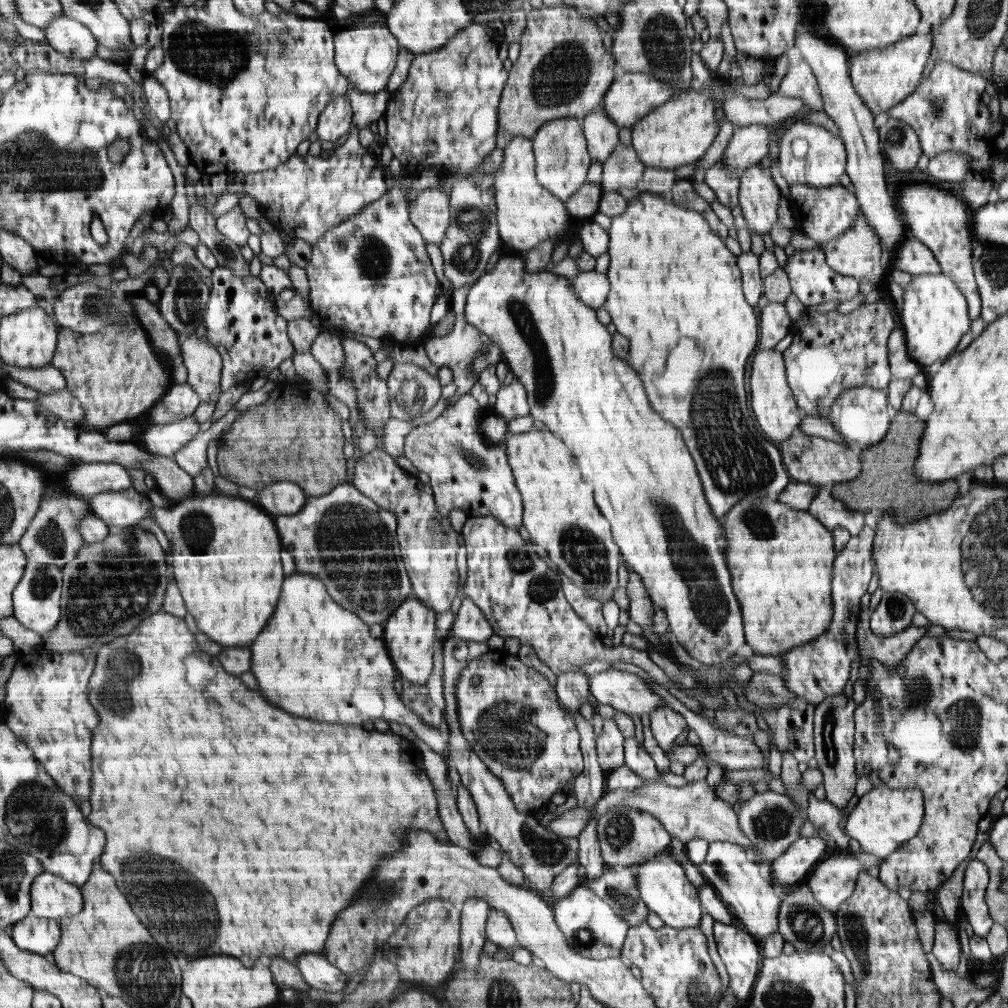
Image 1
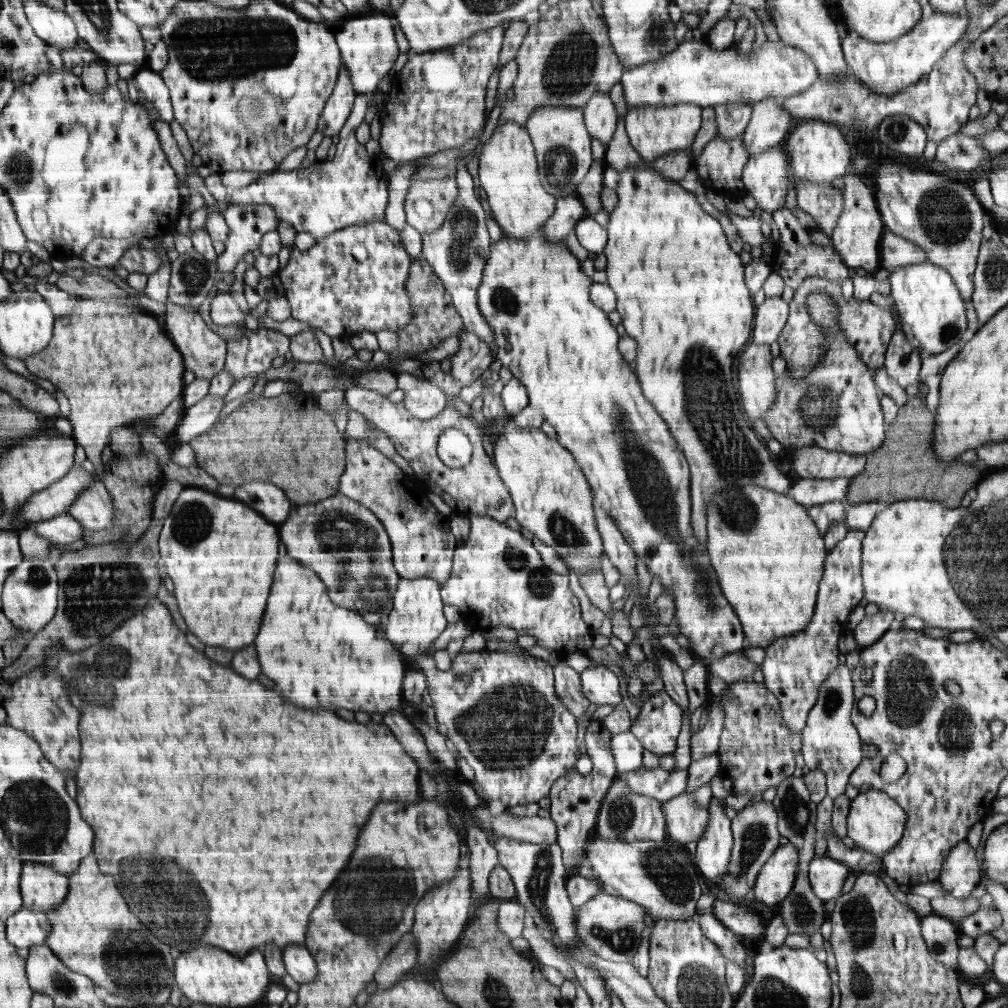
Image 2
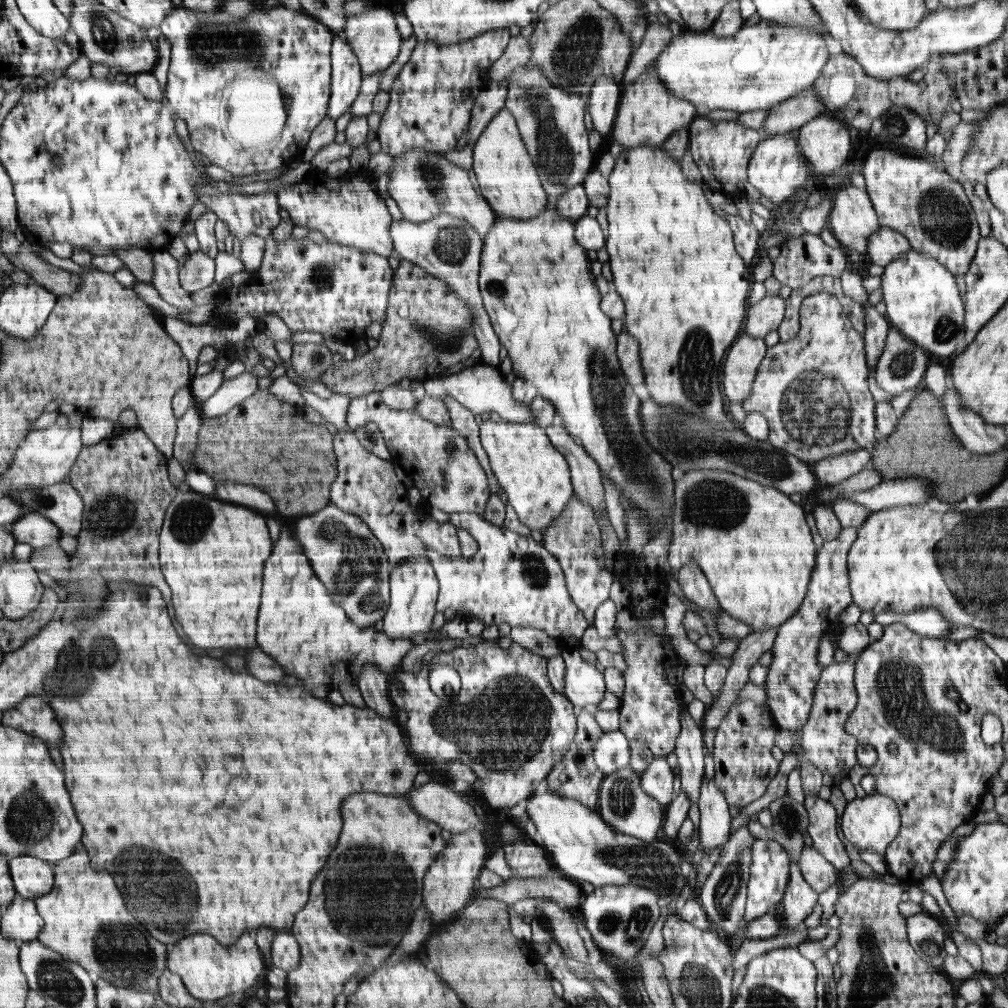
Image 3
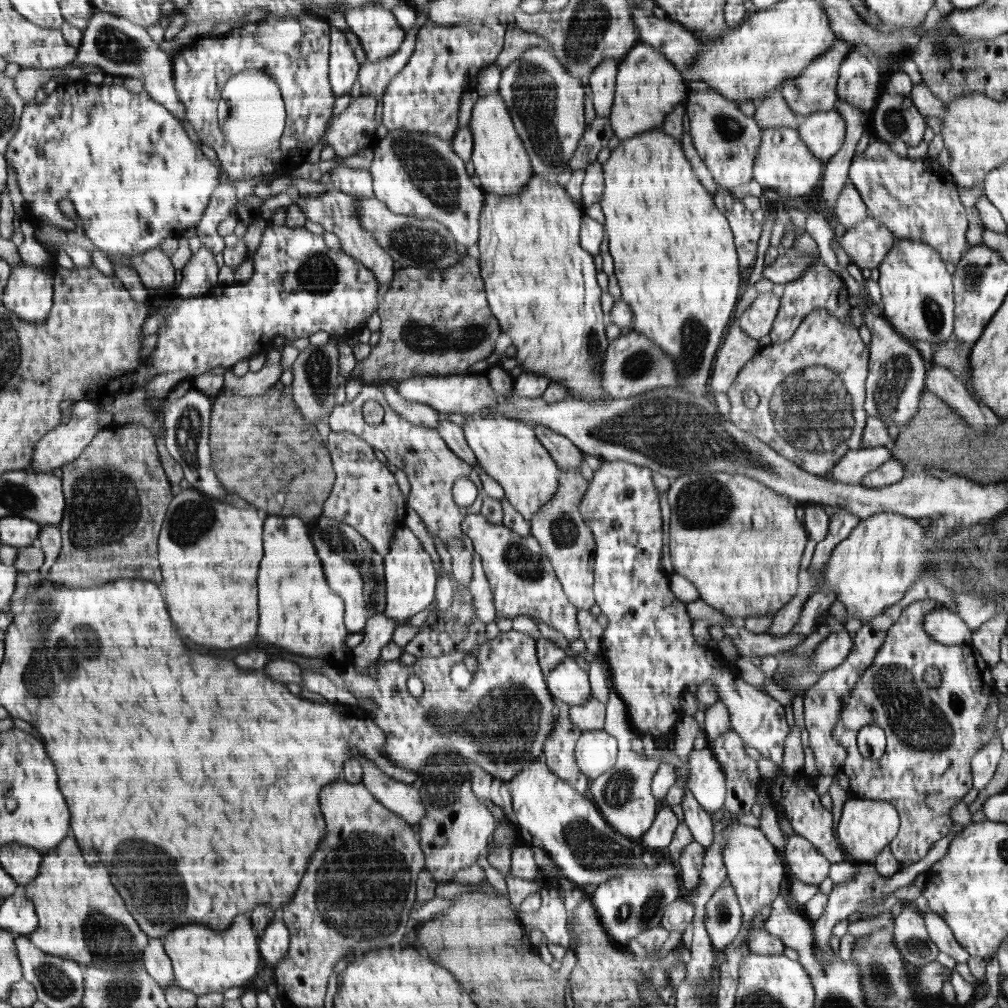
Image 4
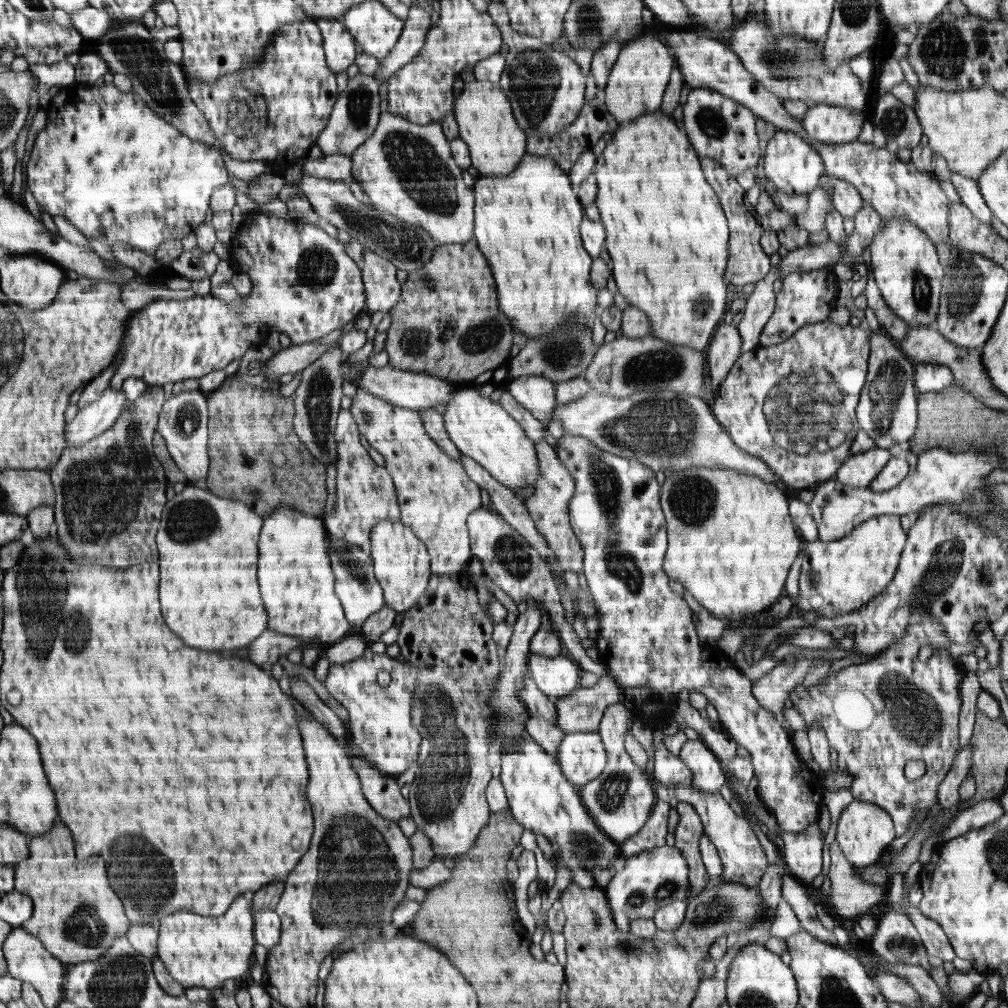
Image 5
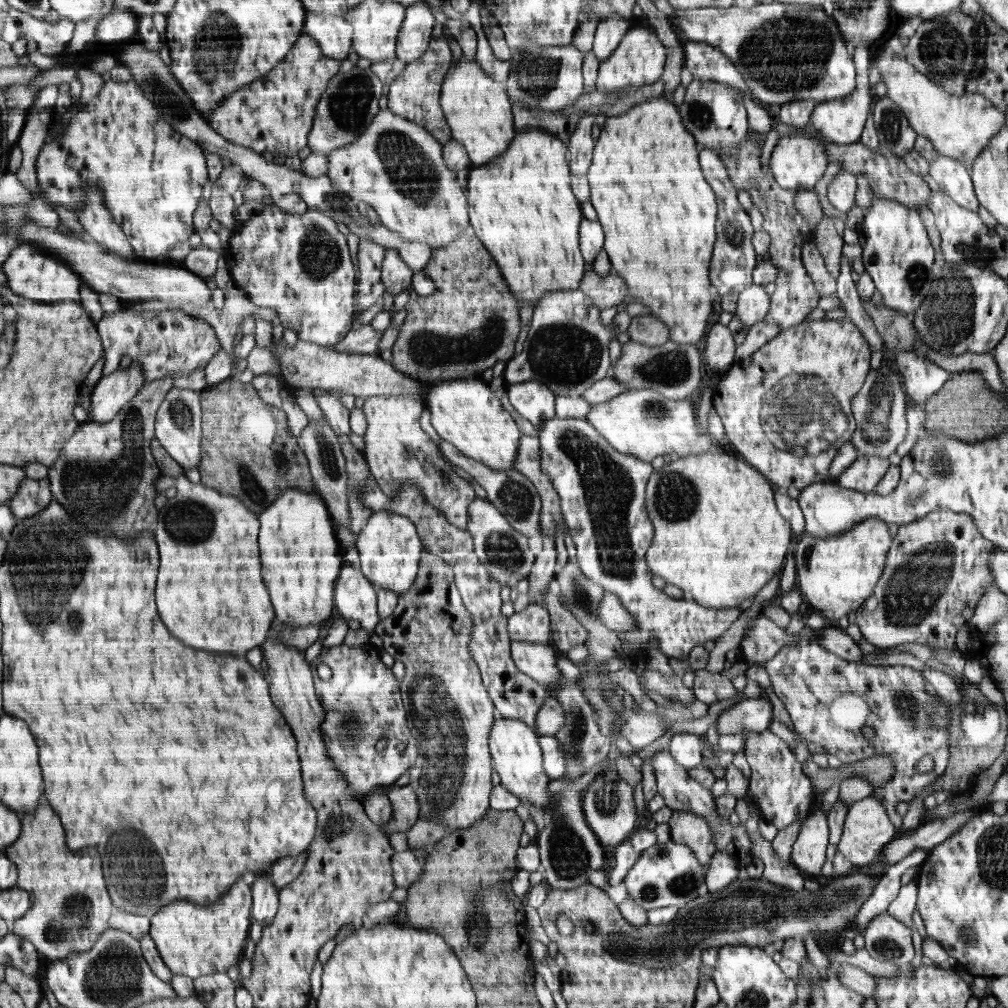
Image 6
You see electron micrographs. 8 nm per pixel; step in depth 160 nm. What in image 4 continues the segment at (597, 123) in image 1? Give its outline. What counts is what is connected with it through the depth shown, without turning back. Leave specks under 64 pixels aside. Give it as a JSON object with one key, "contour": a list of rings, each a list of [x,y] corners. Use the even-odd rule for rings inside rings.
{"contour":[[[606,59],[589,76],[588,85],[592,90],[593,105],[599,117],[609,118],[611,113],[615,95],[617,65],[617,60]]]}

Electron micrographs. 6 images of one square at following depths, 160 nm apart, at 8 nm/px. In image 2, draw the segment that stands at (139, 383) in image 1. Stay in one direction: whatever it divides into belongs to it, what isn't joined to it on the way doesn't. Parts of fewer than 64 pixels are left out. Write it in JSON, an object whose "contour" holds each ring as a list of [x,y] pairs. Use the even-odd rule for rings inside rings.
{"contour":[[[84,299],[67,316],[60,317],[54,327],[54,336],[43,351],[23,358],[26,368],[36,378],[50,380],[55,388],[64,392],[68,398],[73,426],[73,437],[78,445],[85,448],[87,459],[101,467],[102,450],[108,444],[112,428],[136,419],[153,420],[159,418],[168,405],[182,394],[182,374],[184,363],[182,352],[168,338],[160,324],[146,316],[138,307],[124,306],[116,302],[102,302]]]}

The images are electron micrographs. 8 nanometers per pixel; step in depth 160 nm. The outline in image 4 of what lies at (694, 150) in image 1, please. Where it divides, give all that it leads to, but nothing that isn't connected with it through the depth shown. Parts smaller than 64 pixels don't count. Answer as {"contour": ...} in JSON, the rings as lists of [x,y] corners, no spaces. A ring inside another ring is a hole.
{"contour":[[[644,42],[638,44],[617,65],[615,95],[609,114],[614,134],[621,141],[640,135],[641,132],[662,128],[666,115],[677,104],[684,105],[690,89],[682,72],[662,51]]]}

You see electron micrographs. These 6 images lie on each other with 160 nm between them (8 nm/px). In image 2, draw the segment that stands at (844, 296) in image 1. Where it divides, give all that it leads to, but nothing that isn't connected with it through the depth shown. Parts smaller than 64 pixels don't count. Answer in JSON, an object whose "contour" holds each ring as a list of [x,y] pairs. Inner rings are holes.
{"contour":[[[785,206],[772,212],[772,219],[780,235],[780,244],[777,244],[778,250],[772,263],[774,269],[772,272],[782,277],[785,286],[796,292],[808,277],[820,277],[842,286],[843,280],[853,276],[853,270],[841,261],[834,247],[831,244],[823,246],[814,243],[810,237],[810,231],[802,227],[798,218]]]}

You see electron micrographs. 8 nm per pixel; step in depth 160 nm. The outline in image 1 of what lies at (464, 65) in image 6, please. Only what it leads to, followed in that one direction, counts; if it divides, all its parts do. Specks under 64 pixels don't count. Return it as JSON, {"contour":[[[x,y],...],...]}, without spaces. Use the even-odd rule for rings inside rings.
{"contour":[[[515,136],[504,147],[502,168],[494,174],[494,198],[496,199],[496,223],[502,243],[517,253],[529,251],[550,237],[564,236],[571,225],[568,206],[540,184],[536,174],[536,154],[533,140]]]}

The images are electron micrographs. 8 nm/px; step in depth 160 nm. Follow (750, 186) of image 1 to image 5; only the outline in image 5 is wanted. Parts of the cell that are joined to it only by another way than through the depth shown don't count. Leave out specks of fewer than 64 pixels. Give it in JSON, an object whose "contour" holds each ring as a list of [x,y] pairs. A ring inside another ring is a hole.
{"contour":[[[776,129],[774,137],[767,143],[763,154],[764,173],[779,191],[790,195],[808,195],[813,192],[824,175],[824,162],[816,149],[808,144],[799,134],[787,130]]]}

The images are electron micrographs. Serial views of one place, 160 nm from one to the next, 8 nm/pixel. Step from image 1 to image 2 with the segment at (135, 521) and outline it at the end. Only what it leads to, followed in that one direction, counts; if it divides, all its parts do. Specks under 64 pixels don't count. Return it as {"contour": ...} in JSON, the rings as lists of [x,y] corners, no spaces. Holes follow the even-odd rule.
{"contour":[[[103,481],[88,485],[67,508],[67,513],[88,532],[113,526],[111,522],[115,517],[113,516],[115,508],[113,508],[109,489],[105,487]]]}

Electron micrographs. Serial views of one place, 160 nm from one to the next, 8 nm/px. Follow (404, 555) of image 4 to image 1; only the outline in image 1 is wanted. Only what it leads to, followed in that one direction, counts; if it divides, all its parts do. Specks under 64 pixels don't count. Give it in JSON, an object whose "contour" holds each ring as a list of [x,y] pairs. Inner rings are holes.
{"contour":[[[416,595],[409,596],[396,611],[383,623],[383,640],[388,644],[390,656],[400,677],[411,683],[424,685],[432,674],[432,660],[434,660],[434,642],[436,636],[436,614],[434,609],[423,603]]]}

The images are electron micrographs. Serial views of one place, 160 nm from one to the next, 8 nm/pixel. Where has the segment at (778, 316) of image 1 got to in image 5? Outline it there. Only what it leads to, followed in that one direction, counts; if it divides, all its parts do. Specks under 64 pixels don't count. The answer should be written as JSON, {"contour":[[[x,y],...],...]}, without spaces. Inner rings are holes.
{"contour":[[[772,266],[762,280],[754,283],[754,292],[748,296],[746,310],[737,326],[741,333],[742,353],[759,346],[758,337],[776,308],[776,295],[772,286],[776,279],[783,279],[783,274]]]}

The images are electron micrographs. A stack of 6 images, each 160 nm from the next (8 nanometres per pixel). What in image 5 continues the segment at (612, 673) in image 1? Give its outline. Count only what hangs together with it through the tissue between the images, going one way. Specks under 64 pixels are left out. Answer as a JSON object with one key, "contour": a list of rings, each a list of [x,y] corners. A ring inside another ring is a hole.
{"contour":[[[530,653],[530,676],[537,688],[555,700],[570,696],[580,687],[583,671],[573,660],[564,656],[546,658],[542,654]]]}

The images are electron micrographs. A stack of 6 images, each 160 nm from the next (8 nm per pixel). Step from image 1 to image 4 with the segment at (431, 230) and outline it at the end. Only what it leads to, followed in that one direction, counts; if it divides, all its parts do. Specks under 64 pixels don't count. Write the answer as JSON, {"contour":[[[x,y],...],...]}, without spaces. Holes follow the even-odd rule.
{"contour":[[[388,131],[382,139],[376,139],[372,146],[374,160],[369,171],[372,175],[375,199],[384,203],[390,212],[405,216],[431,219],[450,231],[454,241],[474,246],[480,236],[481,209],[484,208],[484,194],[476,188],[464,170],[464,162],[453,152],[452,144],[442,137],[426,131]]]}

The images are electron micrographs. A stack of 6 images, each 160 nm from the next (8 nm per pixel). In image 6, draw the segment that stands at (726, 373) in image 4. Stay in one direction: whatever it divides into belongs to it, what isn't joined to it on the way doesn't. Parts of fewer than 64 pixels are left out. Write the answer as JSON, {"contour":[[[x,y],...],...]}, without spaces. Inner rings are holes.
{"contour":[[[715,322],[705,336],[704,361],[712,372],[727,370],[735,360],[738,348],[727,326]]]}

